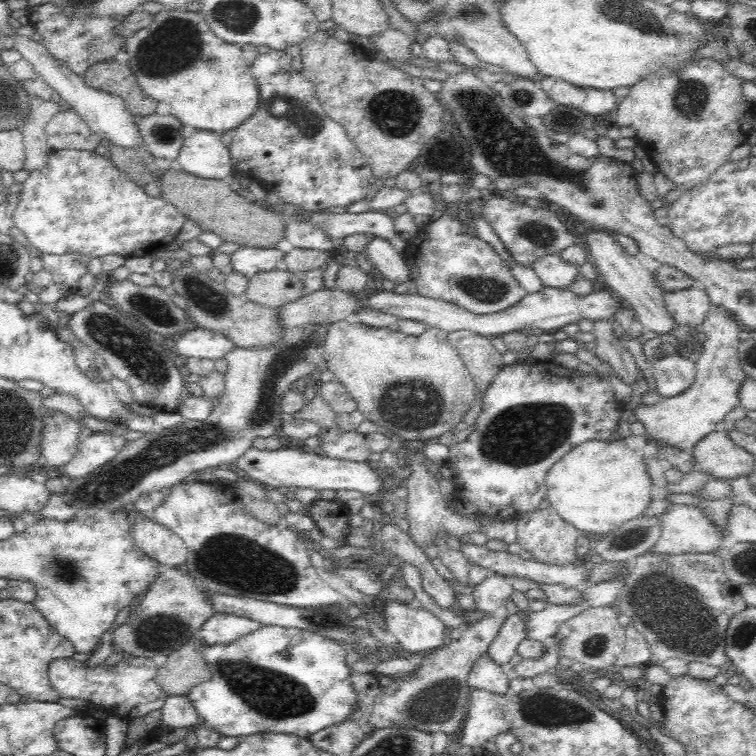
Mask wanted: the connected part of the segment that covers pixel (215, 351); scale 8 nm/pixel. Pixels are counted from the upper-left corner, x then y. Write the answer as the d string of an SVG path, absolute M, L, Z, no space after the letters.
M200 328L200 330L190 330L186 334L176 338L175 355L184 356L187 359L203 359L217 362L224 359L224 354L234 350L234 346L228 339L224 339L221 334L216 334L211 330Z

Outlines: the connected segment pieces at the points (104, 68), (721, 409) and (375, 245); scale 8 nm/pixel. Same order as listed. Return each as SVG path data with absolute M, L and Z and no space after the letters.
M114 58L100 61L83 74L86 86L119 96L132 115L154 112L158 101L144 94L127 64L118 64Z
M711 304L700 328L703 352L695 360L696 377L692 387L679 396L662 399L654 406L640 406L628 413L644 425L643 436L652 442L648 442L650 452L654 453L654 443L665 448L690 451L699 440L715 432L726 414L738 406L740 384L746 378L736 355L740 330L740 323L726 307Z
M374 237L367 244L364 255L375 266L376 278L392 280L397 285L404 287L404 283L410 281L410 268L389 240L382 237Z

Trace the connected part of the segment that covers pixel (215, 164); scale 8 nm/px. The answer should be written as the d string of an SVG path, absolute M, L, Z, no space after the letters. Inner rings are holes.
M197 130L186 137L175 165L198 178L224 181L238 178L238 174L232 169L228 147L220 141L219 133L214 131Z

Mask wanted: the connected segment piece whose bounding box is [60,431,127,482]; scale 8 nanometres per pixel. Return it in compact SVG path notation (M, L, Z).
M117 431L97 432L82 439L72 460L60 469L62 477L68 481L80 482L80 479L88 474L97 473L106 461L118 454L126 441Z

